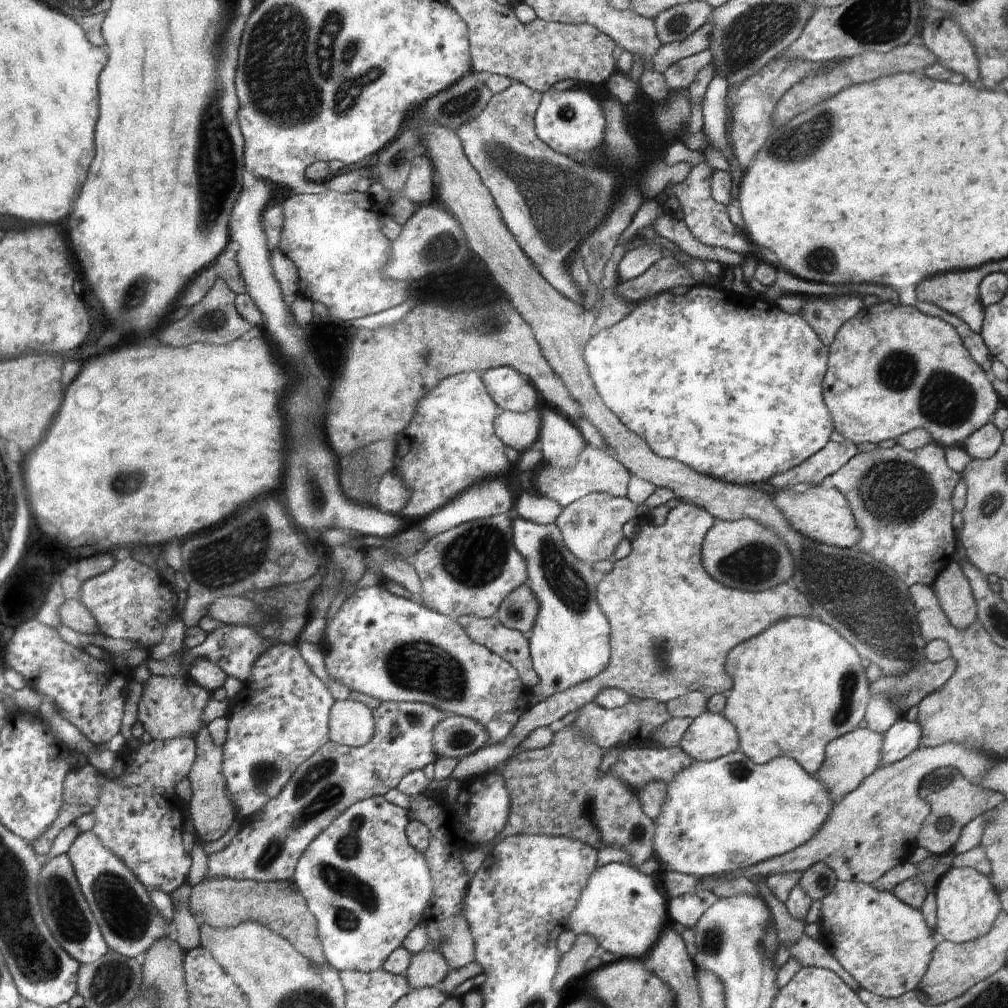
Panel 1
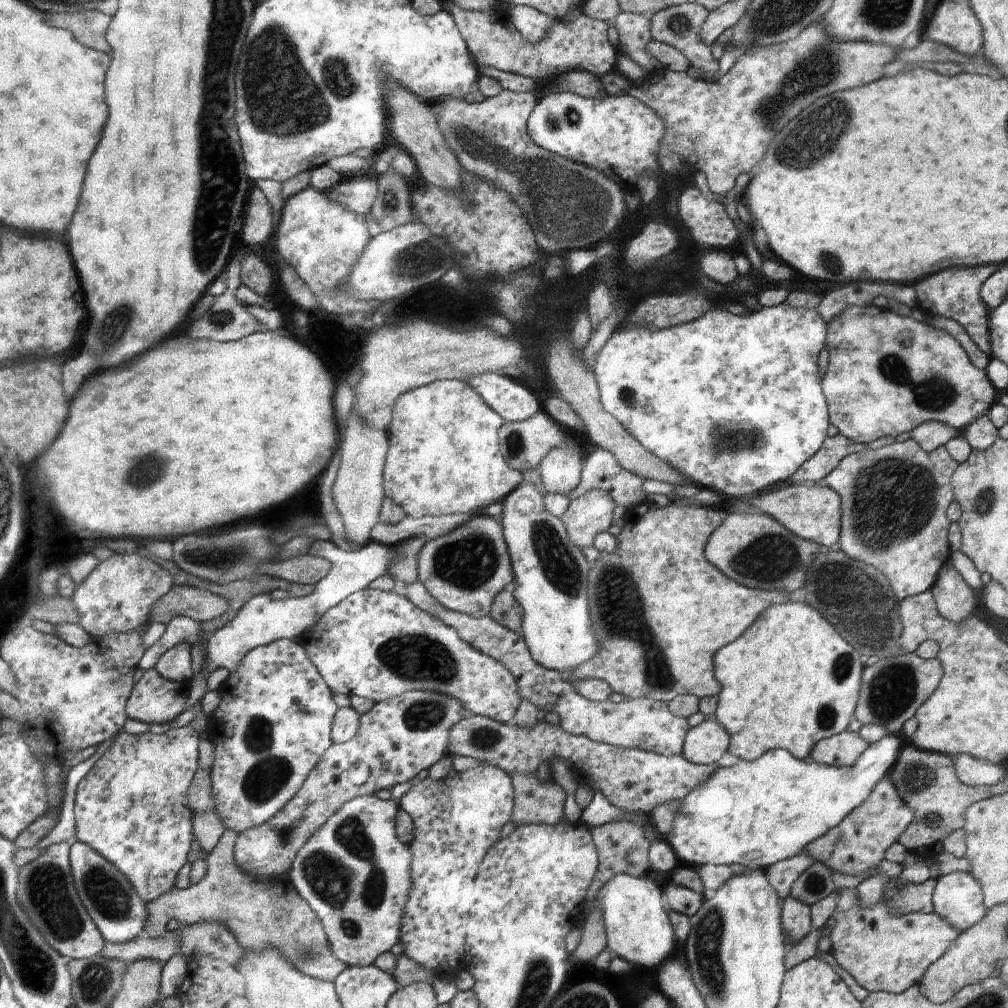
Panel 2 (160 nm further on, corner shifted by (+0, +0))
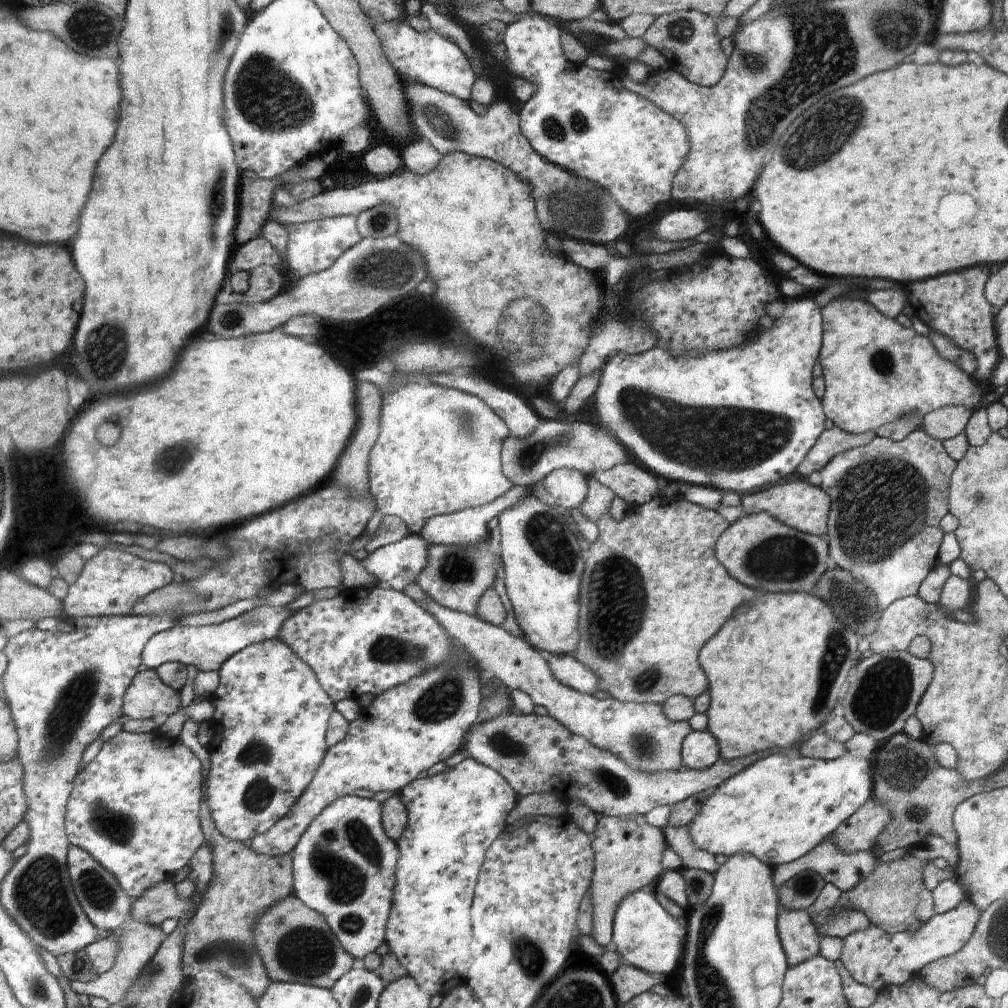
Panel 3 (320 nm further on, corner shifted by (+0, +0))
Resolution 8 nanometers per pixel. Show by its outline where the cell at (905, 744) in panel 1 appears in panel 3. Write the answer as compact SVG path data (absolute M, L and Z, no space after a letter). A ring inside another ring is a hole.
M788 752L788 754L772 754L763 759L757 760L754 764L741 770L737 775L731 776L725 780L720 787L716 787L711 792L707 793L704 798L702 806L699 808L694 820L687 824L690 836L694 844L698 848L704 849L706 852L711 852L714 856L716 854L724 854L724 856L736 855L738 853L746 853L758 857L758 860L765 862L771 867L792 862L793 860L800 859L807 852L813 850L820 843L828 839L838 827L841 826L845 820L852 818L861 806L872 798L873 794L873 779L872 779L872 760L866 760L864 757L855 757L852 753L844 754L840 758L832 760L822 760L815 758L803 757L800 754Z

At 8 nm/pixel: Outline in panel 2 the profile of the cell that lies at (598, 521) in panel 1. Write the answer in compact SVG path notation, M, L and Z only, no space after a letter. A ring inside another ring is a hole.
M599 488L570 500L562 514L569 539L578 547L594 546L594 537L612 526L616 506L608 492Z

